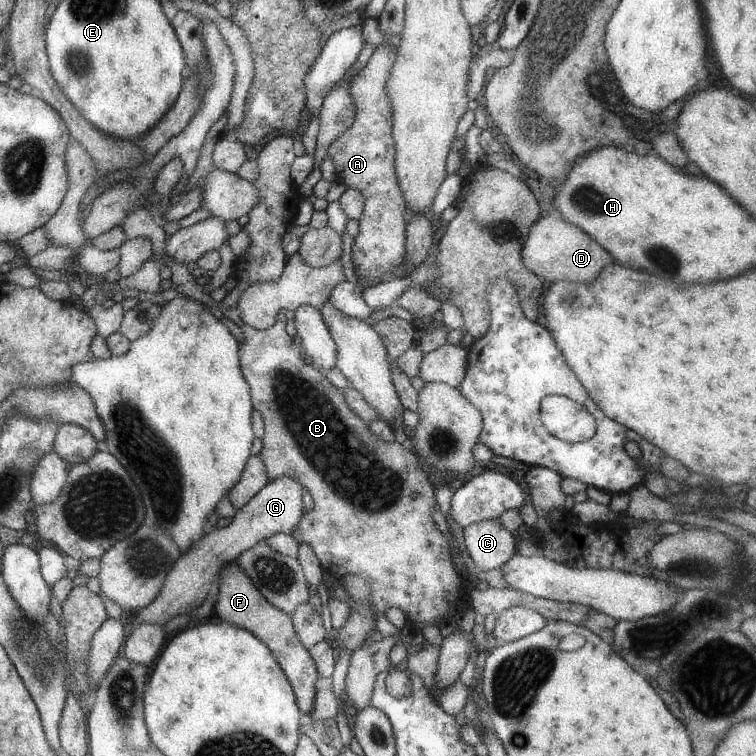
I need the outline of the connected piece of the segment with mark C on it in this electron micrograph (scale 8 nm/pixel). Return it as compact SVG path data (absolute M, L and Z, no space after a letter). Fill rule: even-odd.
M481 519L475 524L466 526L461 531L461 545L467 550L469 558L477 571L498 568L514 555L516 535L503 528L496 520Z

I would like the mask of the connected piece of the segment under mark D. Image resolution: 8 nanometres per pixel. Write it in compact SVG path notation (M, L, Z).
M551 215L538 217L531 224L526 242L523 242L520 251L524 268L542 278L543 281L551 283L563 280L563 282L591 284L591 280L595 280L595 276L605 266L614 262L611 254L603 250L577 226Z

